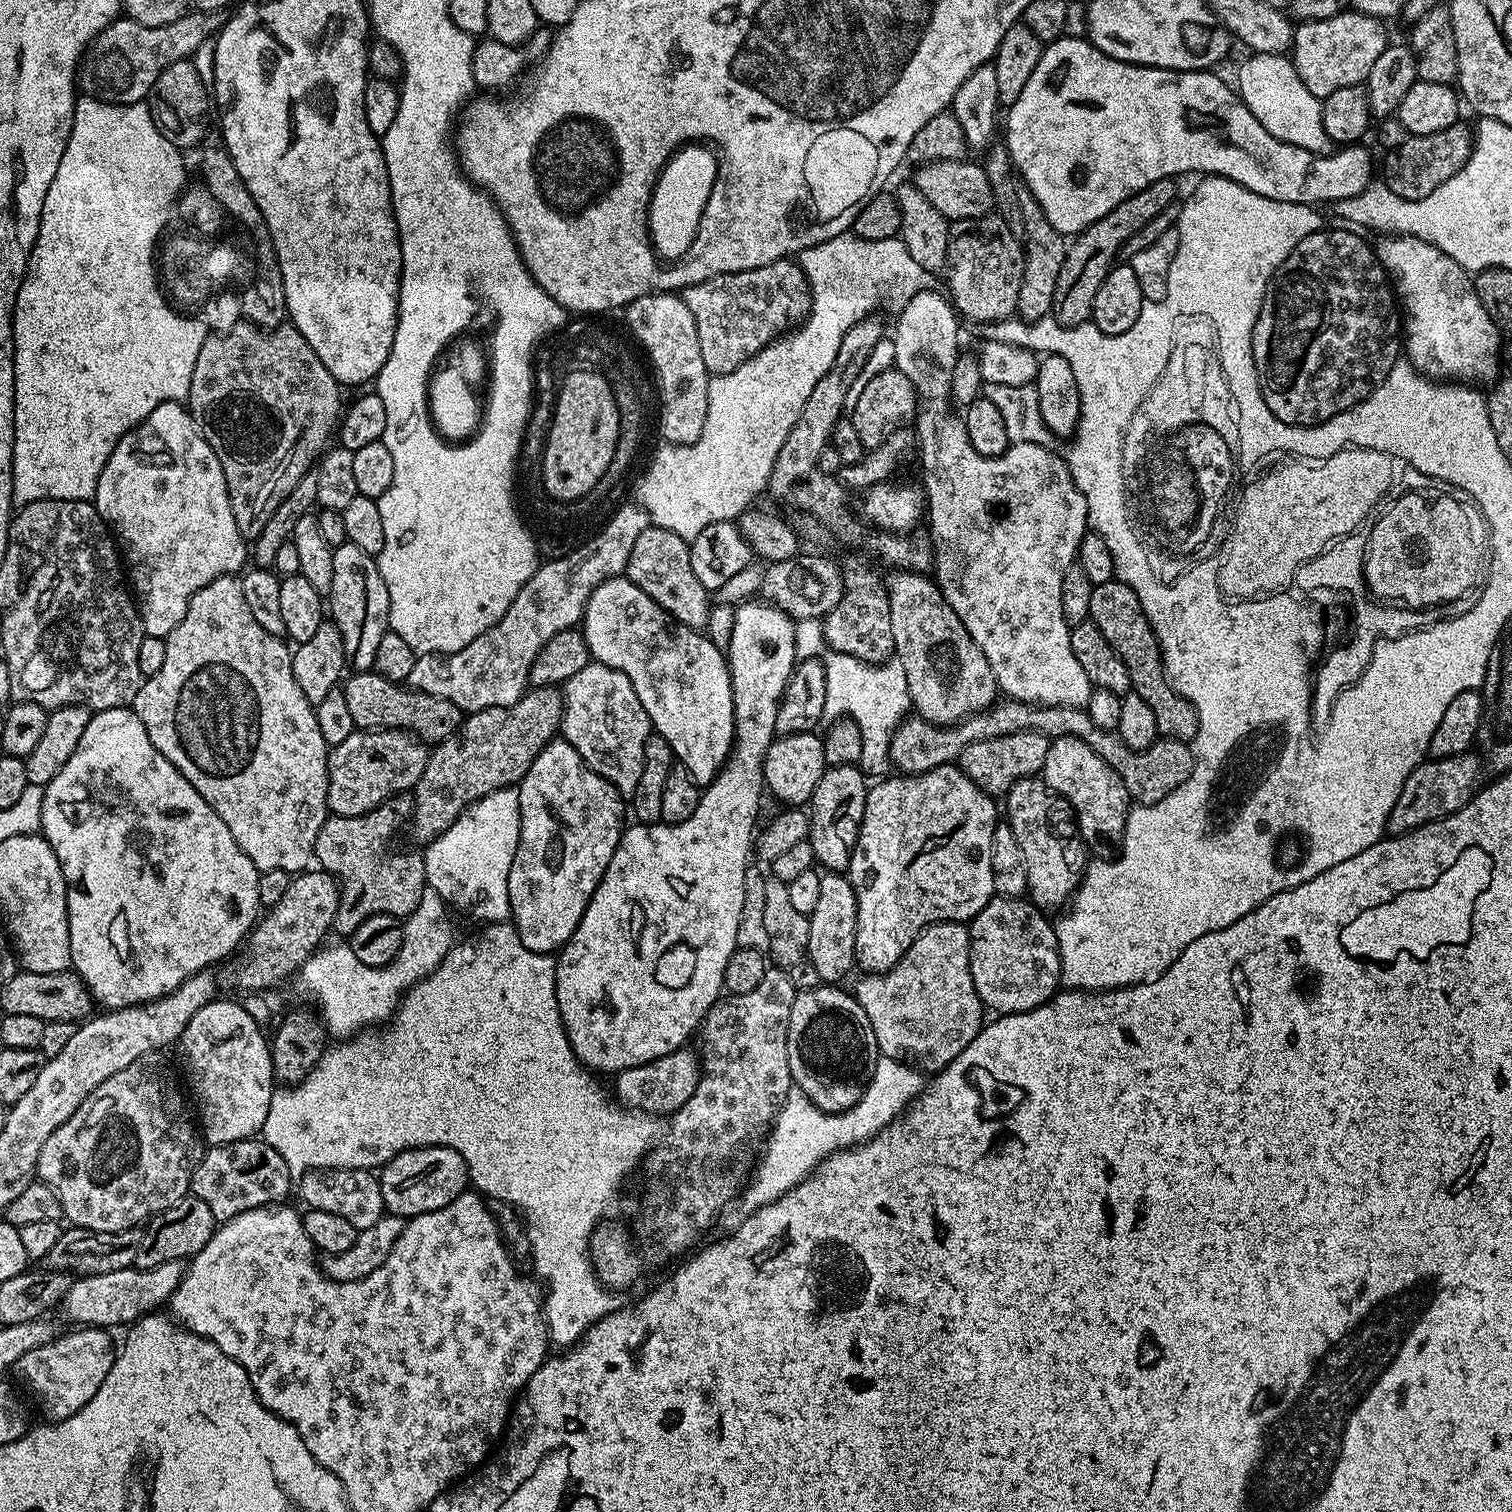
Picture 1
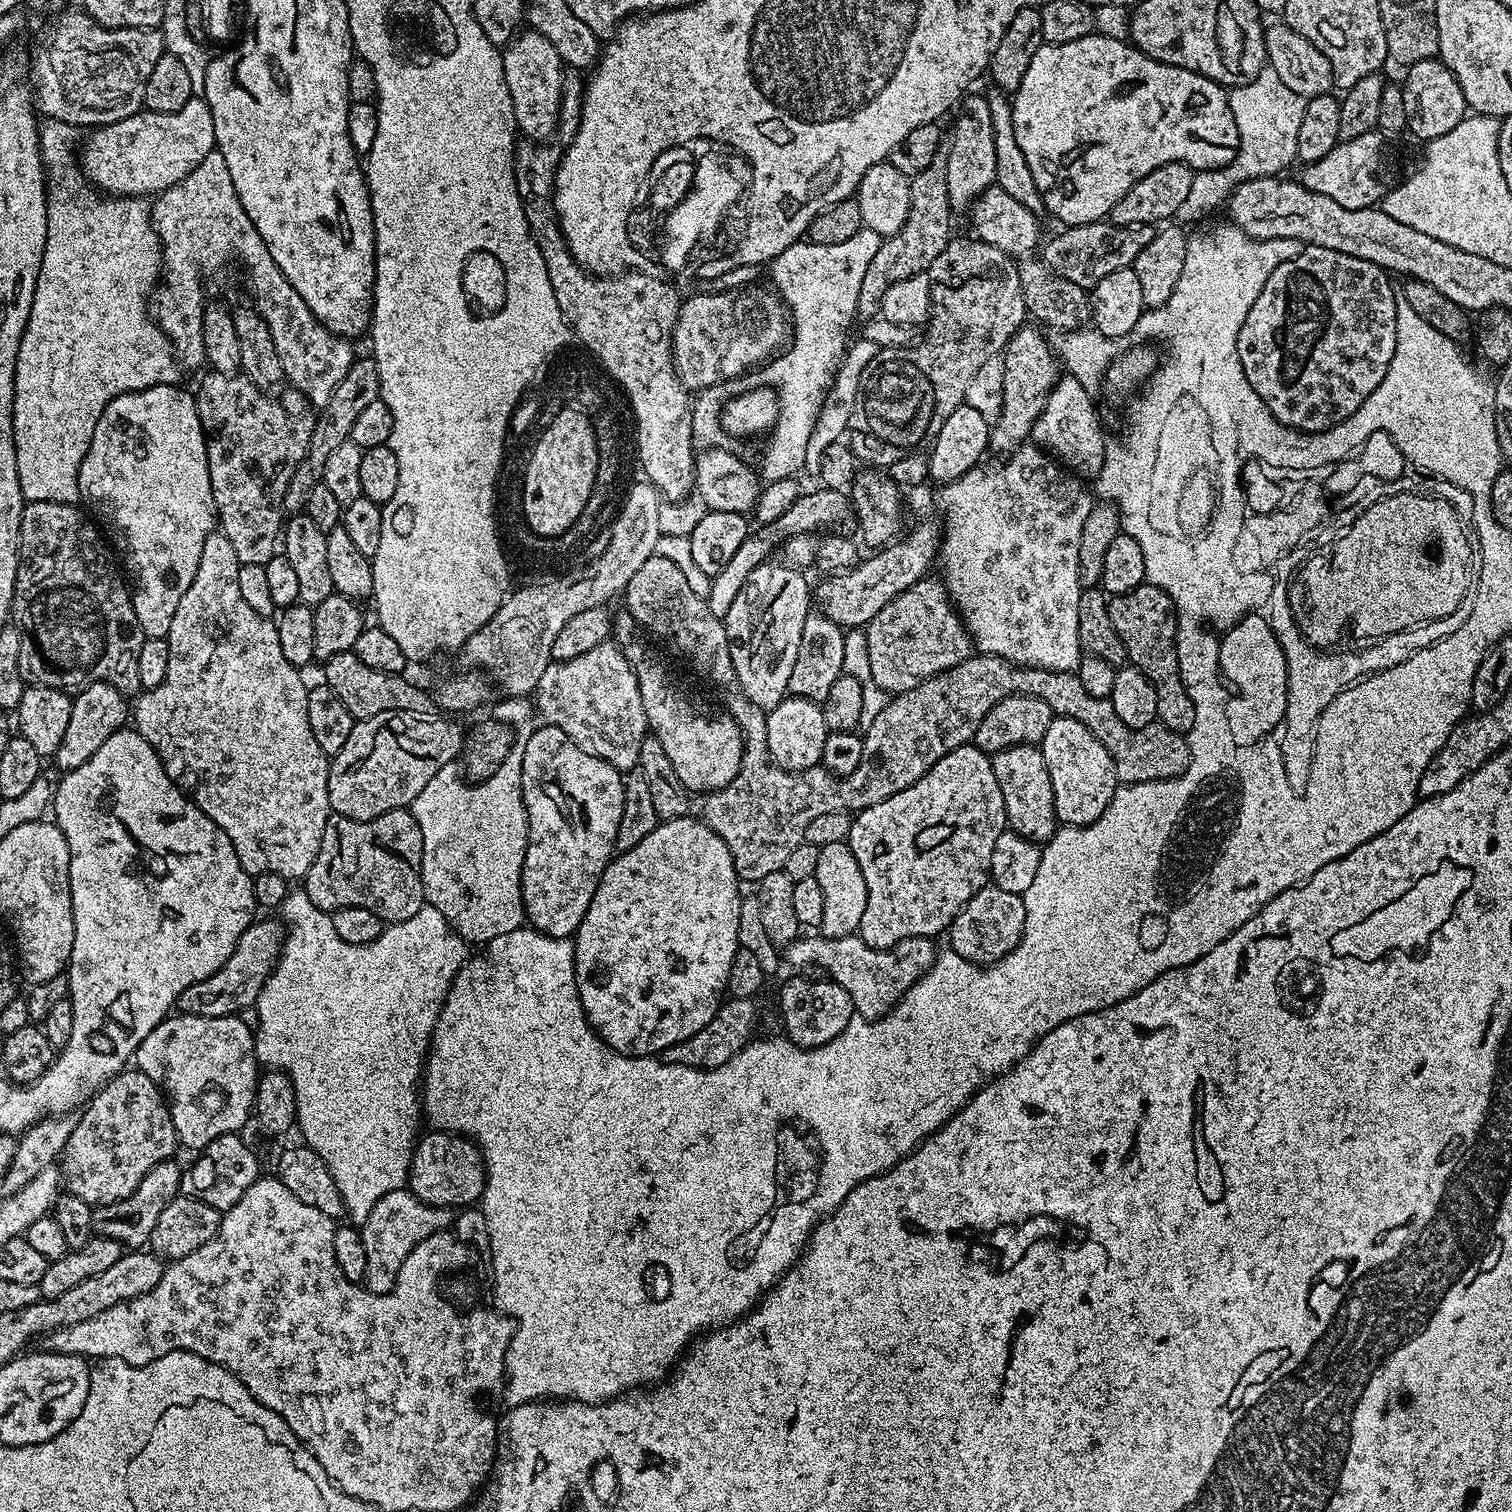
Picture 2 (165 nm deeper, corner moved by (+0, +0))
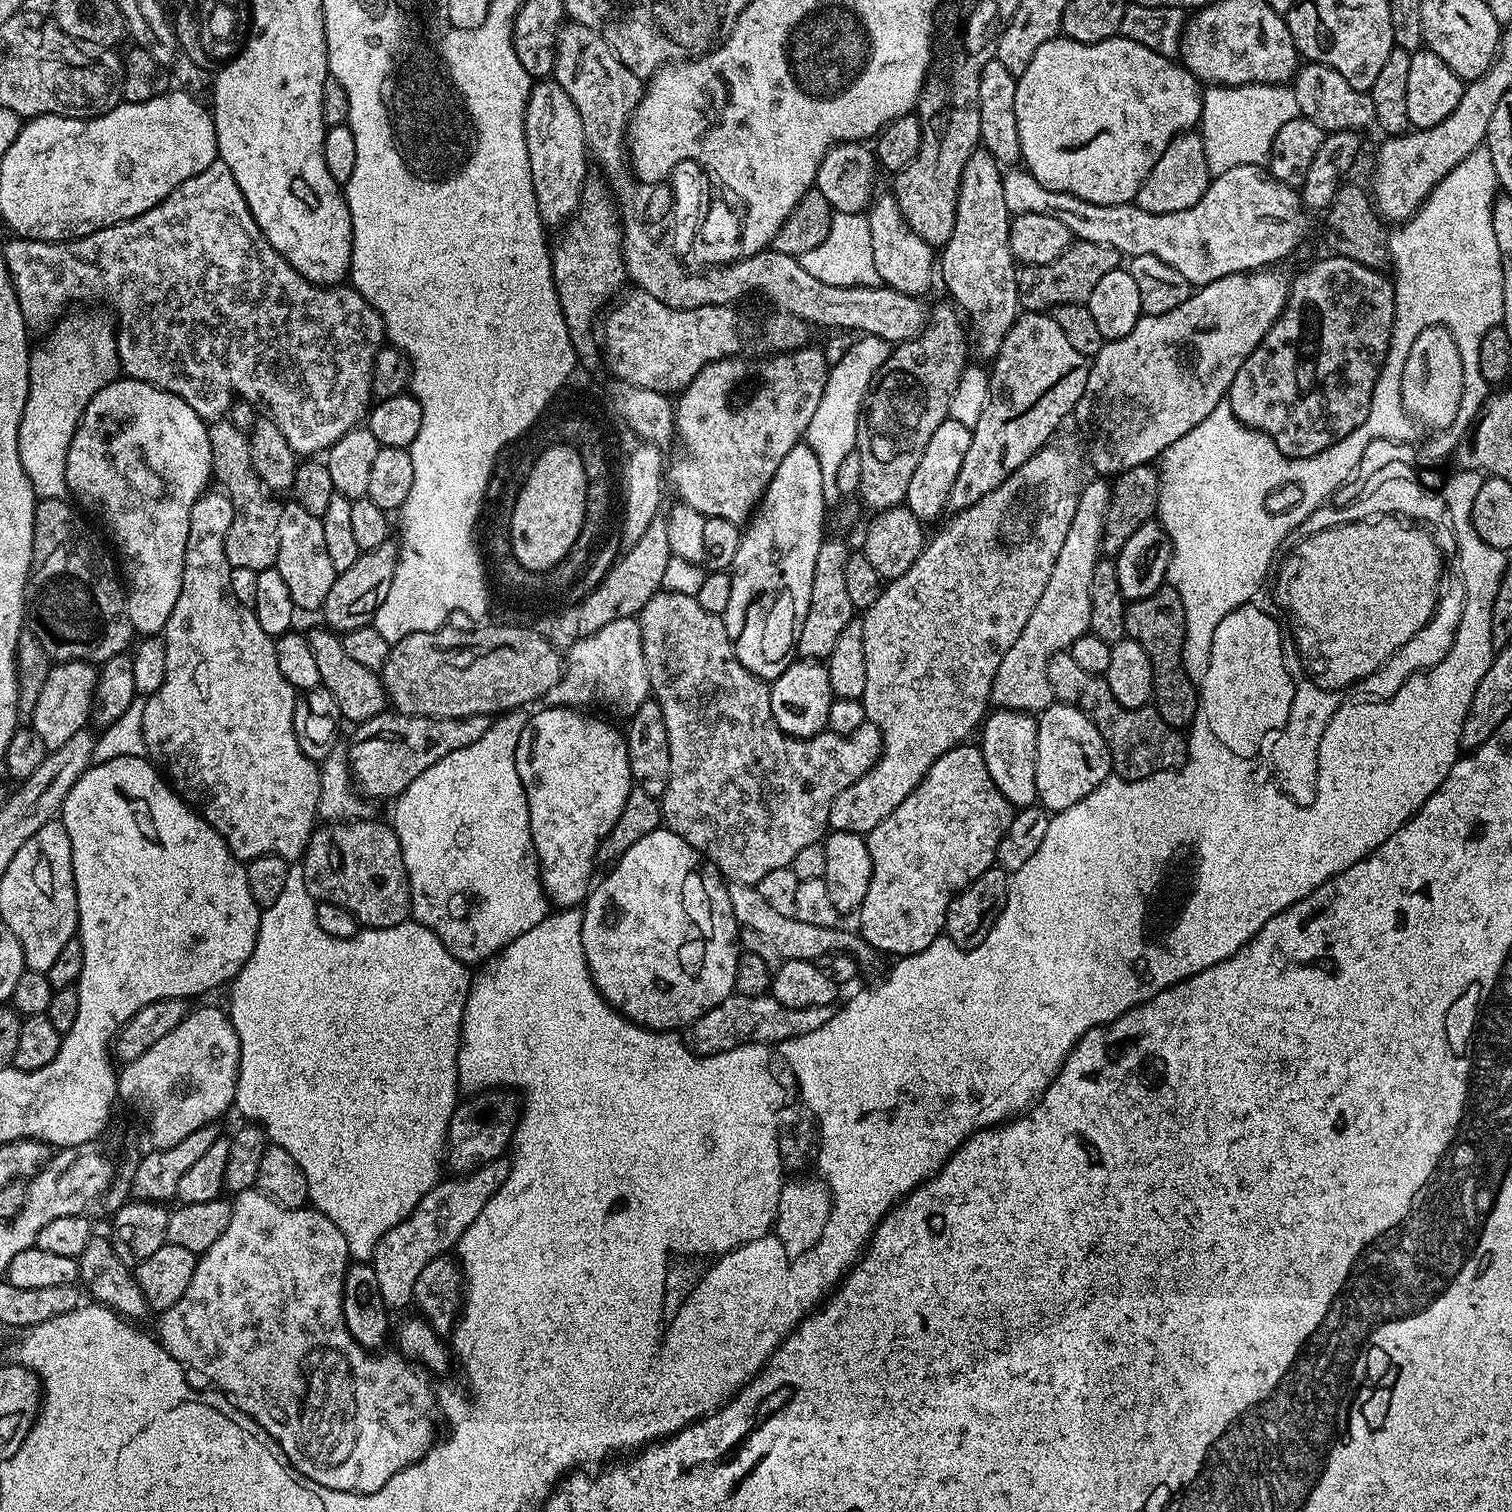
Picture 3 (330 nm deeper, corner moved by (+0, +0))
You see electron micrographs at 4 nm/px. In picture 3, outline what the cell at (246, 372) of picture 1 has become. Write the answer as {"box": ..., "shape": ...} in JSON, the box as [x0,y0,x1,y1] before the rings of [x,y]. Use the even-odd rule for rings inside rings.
{"box":[208,422,282,573],"shape":[[[216,422],[208,429],[212,451],[212,471],[220,479],[219,487],[234,506],[234,522],[226,534],[226,558],[233,568],[256,573],[276,567],[278,558],[278,518],[282,507],[275,495],[269,494],[252,465],[248,436],[231,422]]]}

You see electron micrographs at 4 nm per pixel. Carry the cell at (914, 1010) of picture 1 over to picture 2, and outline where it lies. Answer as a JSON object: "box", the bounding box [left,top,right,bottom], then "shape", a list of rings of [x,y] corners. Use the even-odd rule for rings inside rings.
{"box":[782,934,938,1022],"shape":[[[804,934],[787,945],[782,952],[782,960],[792,970],[803,970],[806,966],[823,966],[829,977],[846,994],[850,994],[855,1015],[871,1022],[889,1015],[896,1003],[908,993],[914,982],[924,977],[928,968],[936,961],[938,948],[926,936],[906,938],[893,948],[871,948],[859,935],[830,938],[819,934]]]}

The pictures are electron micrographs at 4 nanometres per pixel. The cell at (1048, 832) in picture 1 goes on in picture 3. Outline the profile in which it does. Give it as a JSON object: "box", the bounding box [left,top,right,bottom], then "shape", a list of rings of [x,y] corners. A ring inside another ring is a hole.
{"box":[978,710,1037,809],"shape":[[[992,710],[987,713],[982,727],[979,729],[978,747],[986,762],[986,770],[990,770],[990,778],[994,778],[994,786],[1002,790],[1002,794],[1013,809],[1029,808],[1037,803],[1036,798],[1036,729],[1037,717],[1027,712],[1009,712]]]}

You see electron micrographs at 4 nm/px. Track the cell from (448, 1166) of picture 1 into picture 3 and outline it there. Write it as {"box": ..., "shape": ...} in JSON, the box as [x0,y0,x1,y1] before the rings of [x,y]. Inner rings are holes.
{"box":[444,1090,521,1174],"shape":[[[508,1090],[478,1092],[461,1099],[450,1118],[444,1144],[447,1171],[449,1168],[452,1171],[449,1173],[452,1174],[476,1172],[490,1161],[505,1155],[509,1151],[513,1136],[516,1135],[516,1122],[521,1111],[521,1101]]]}

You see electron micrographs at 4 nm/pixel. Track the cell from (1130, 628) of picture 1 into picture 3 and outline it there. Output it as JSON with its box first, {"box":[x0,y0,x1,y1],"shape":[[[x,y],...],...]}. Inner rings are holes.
{"box":[1124,582,1198,729],"shape":[[[1166,582],[1158,590],[1154,590],[1154,594],[1146,594],[1146,598],[1131,601],[1124,609],[1124,630],[1127,639],[1138,642],[1138,646],[1146,650],[1146,658],[1150,658],[1154,674],[1152,700],[1162,722],[1172,728],[1191,729],[1198,714],[1198,688],[1184,669],[1186,614],[1178,590],[1174,590]]]}

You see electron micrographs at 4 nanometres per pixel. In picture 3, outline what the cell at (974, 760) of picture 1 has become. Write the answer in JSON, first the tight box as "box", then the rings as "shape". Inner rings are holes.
{"box":[991,478,1111,714],"shape":[[[1092,478],[1080,489],[1078,506],[1074,506],[1074,519],[1066,530],[1066,542],[1058,553],[1058,562],[1050,570],[1050,582],[1030,614],[1030,622],[1022,626],[1022,634],[1014,638],[1014,646],[1006,650],[1006,658],[998,665],[998,674],[992,683],[991,703],[997,709],[1009,712],[1039,714],[1056,700],[1048,677],[1048,660],[1056,652],[1071,649],[1072,643],[1090,629],[1090,578],[1094,566],[1102,559],[1100,543],[1106,510],[1110,510],[1111,483],[1104,478]]]}

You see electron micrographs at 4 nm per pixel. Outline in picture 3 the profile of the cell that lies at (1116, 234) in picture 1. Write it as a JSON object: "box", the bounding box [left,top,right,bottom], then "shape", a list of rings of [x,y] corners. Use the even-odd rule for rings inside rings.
{"box":[1134,131,1209,214],"shape":[[[1199,131],[1183,132],[1172,139],[1170,146],[1166,146],[1166,154],[1158,158],[1158,166],[1146,174],[1146,182],[1142,182],[1134,202],[1150,214],[1174,214],[1178,210],[1190,210],[1190,206],[1194,206],[1194,202],[1206,194],[1209,179],[1204,139]]]}

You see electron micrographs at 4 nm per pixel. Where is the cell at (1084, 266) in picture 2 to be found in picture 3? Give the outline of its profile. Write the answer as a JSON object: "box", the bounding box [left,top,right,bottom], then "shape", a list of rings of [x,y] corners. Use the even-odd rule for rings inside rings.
{"box":[1016,240,1122,313],"shape":[[[1076,240],[1054,262],[1025,264],[1017,271],[1016,285],[1020,307],[1024,312],[1047,313],[1058,304],[1087,304],[1094,286],[1110,270],[1121,267],[1122,257],[1118,250],[1102,246],[1098,242]]]}

